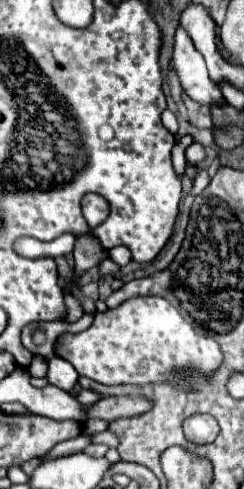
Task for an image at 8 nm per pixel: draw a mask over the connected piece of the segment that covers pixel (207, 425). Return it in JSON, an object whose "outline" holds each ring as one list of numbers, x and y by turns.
{"outline":[[193,415,183,423,183,433,187,441,195,441,195,445,207,445,215,439,215,419,209,415]]}

